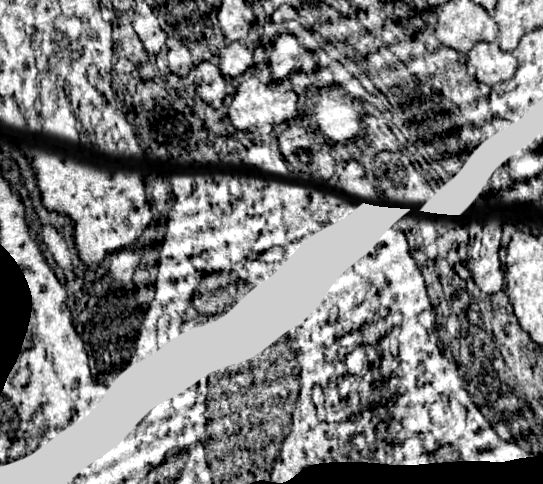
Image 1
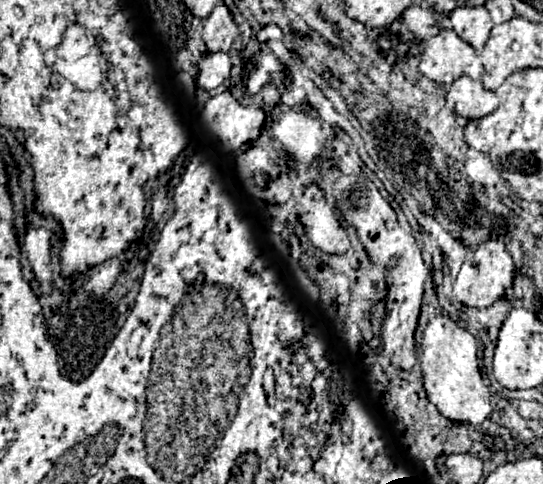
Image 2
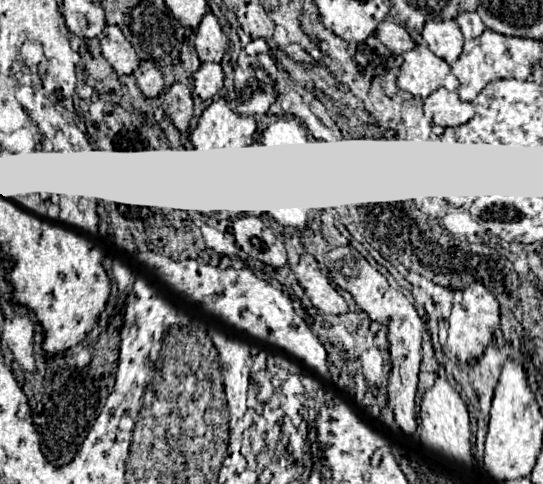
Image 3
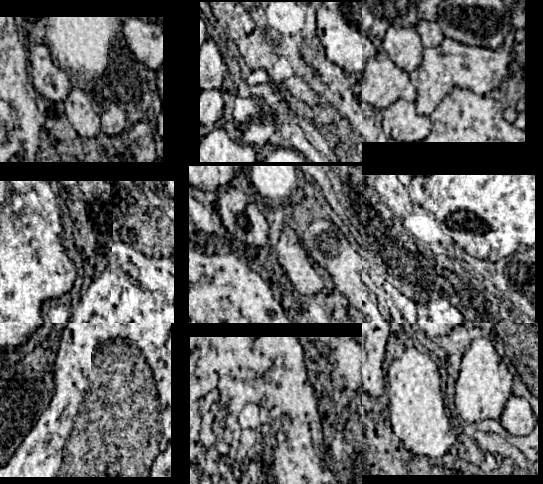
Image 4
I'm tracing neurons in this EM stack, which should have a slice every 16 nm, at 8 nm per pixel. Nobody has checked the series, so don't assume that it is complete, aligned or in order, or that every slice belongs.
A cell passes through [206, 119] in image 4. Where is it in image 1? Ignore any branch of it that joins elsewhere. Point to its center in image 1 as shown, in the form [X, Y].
[236, 59]

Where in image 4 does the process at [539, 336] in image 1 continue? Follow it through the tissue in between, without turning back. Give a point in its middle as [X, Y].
[418, 414]

